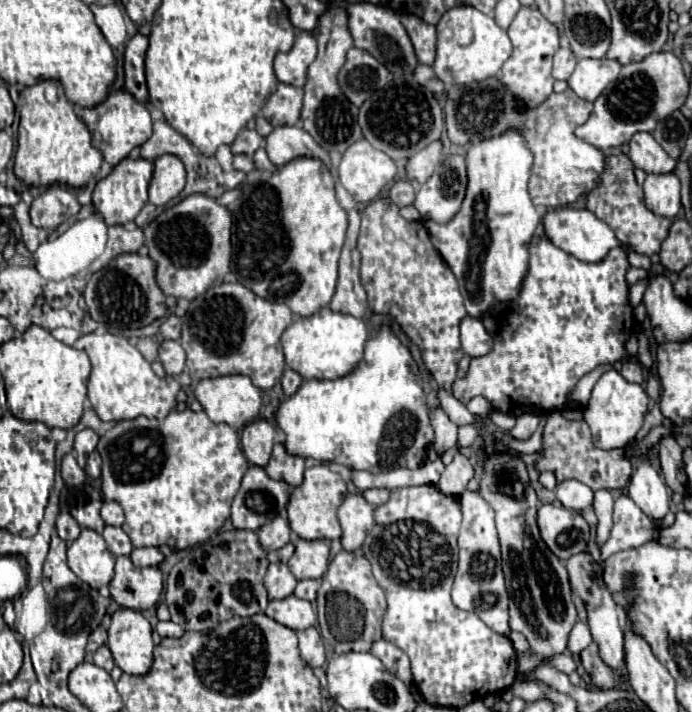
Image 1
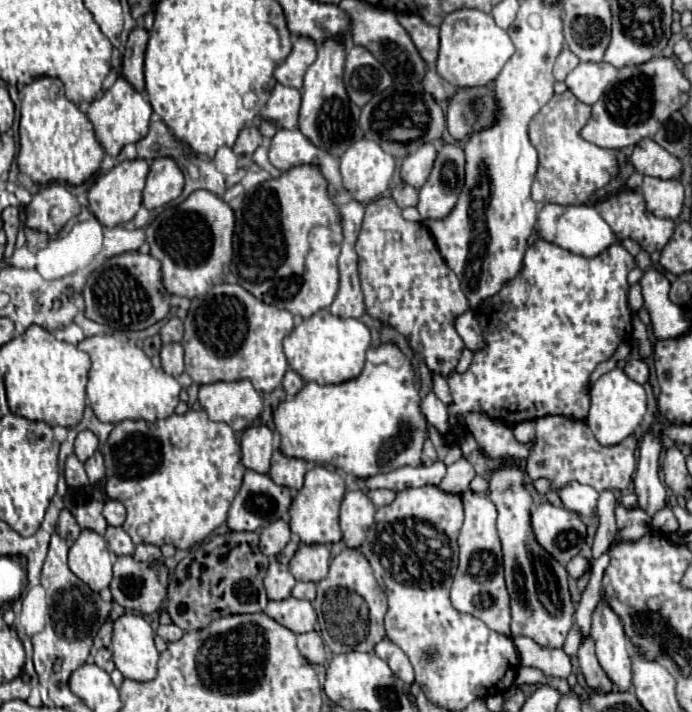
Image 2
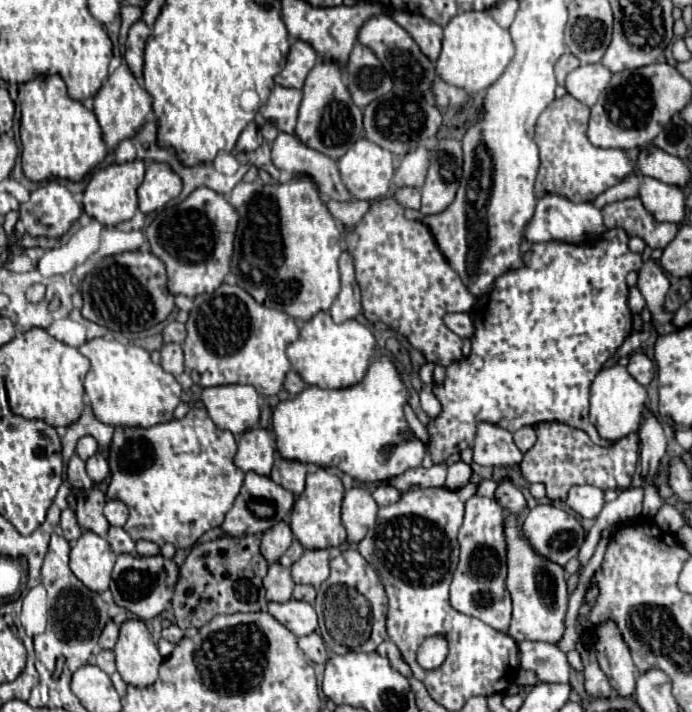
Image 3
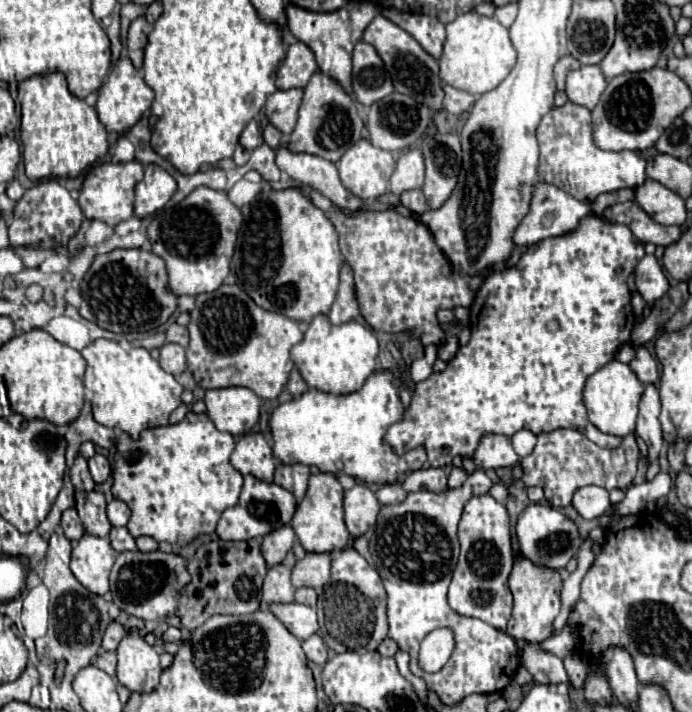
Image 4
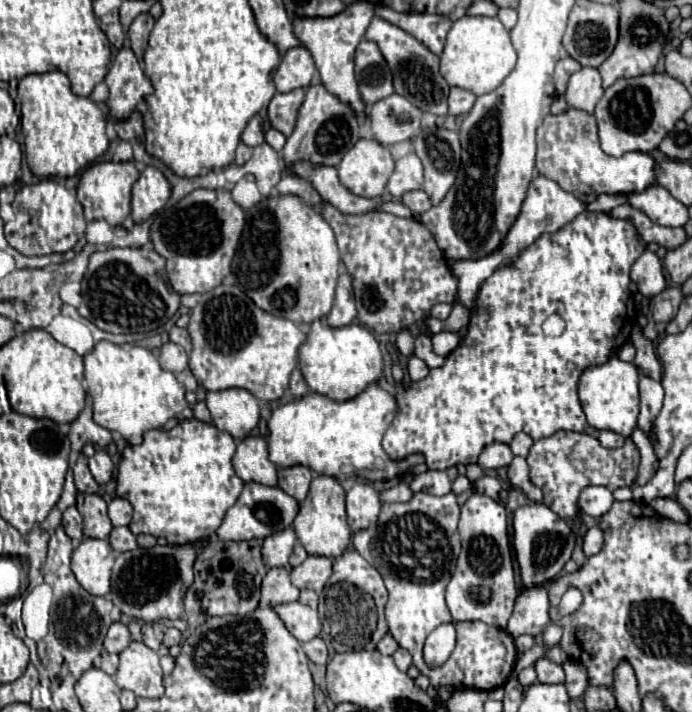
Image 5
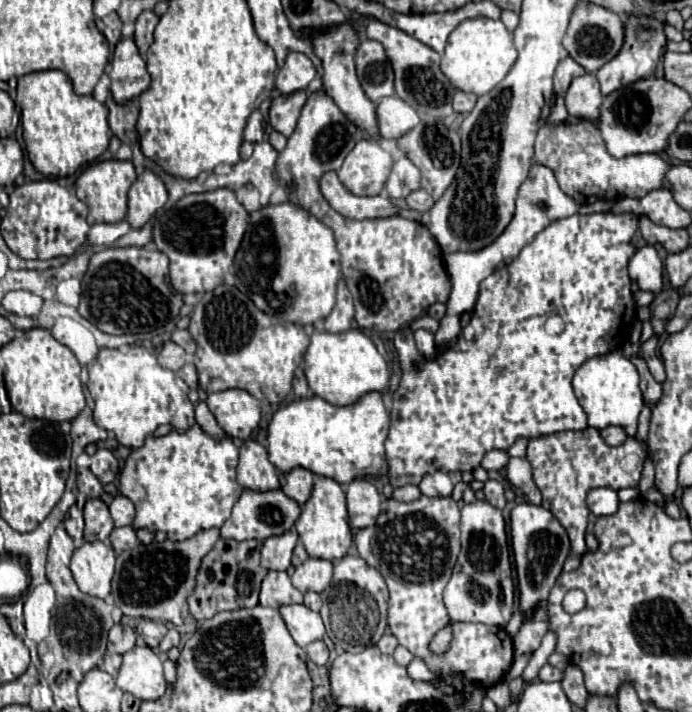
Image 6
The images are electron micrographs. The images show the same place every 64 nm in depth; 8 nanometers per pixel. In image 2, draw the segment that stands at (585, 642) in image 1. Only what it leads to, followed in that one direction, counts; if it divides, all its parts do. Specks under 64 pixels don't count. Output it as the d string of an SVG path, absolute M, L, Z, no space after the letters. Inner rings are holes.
M575 629L570 630L570 634L566 638L566 654L574 656L578 652L578 648L580 648L582 642L584 642L584 636L578 634Z

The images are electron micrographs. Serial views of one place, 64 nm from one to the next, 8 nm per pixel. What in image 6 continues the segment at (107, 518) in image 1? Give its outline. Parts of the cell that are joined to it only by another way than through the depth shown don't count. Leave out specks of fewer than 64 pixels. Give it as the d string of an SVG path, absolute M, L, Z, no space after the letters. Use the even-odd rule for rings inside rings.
M116 496L110 504L110 514L116 526L130 526L136 516L136 510L134 510L134 504L126 496Z

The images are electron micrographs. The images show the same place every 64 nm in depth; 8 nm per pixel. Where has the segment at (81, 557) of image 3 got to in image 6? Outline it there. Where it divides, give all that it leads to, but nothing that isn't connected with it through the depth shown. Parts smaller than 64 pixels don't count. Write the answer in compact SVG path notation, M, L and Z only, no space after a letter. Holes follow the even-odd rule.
M84 542L72 554L70 570L84 594L106 598L114 574L114 550L108 542Z

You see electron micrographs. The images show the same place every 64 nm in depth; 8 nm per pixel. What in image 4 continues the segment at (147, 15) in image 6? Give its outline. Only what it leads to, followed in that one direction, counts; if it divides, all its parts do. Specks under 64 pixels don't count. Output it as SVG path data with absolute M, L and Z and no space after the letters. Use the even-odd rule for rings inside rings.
M144 16L136 18L132 24L130 24L130 30L128 30L128 40L126 40L126 46L128 46L128 58L132 60L132 64L140 70L142 68L142 56L144 56L144 46L148 42L148 34L152 32L152 24L146 22Z

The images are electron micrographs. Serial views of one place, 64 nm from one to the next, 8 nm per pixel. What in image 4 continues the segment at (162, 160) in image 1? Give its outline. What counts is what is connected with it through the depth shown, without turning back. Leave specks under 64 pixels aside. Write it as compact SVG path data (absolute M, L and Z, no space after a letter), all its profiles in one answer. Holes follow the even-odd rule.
M148 164L144 168L142 182L136 184L134 214L146 218L148 214L160 210L176 192L176 180L160 166Z

